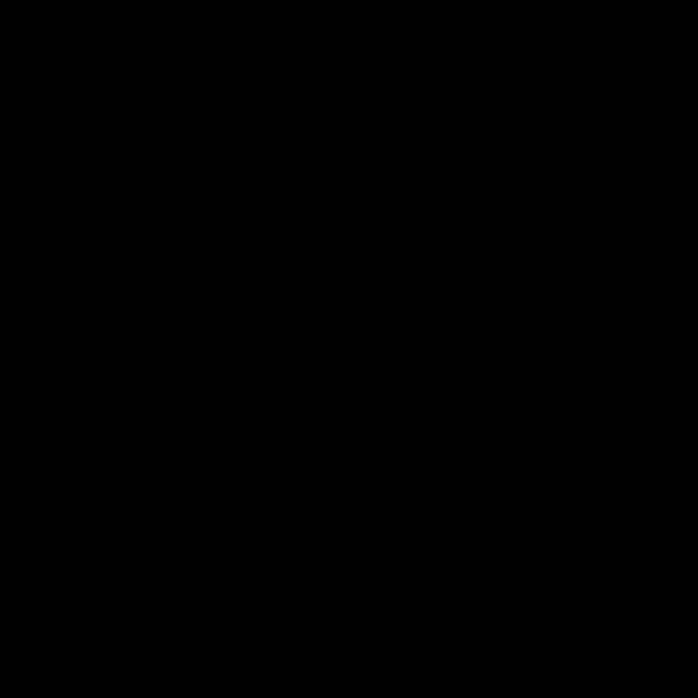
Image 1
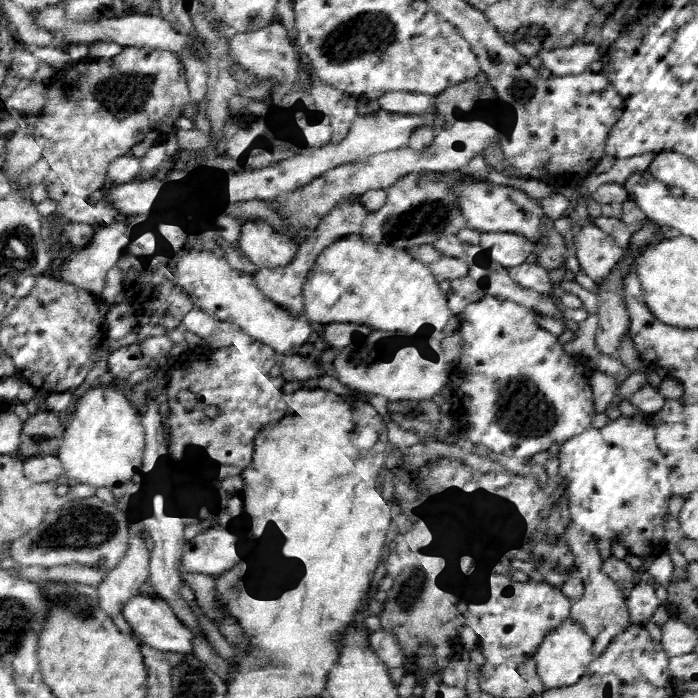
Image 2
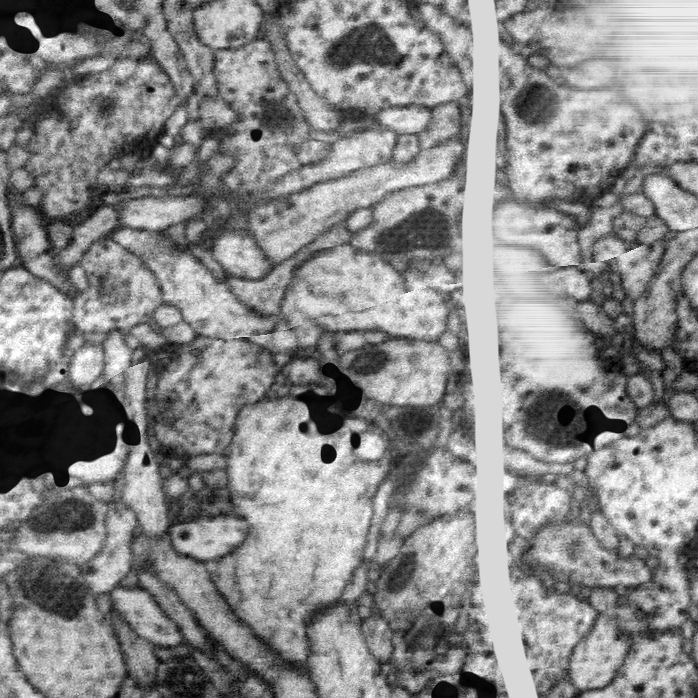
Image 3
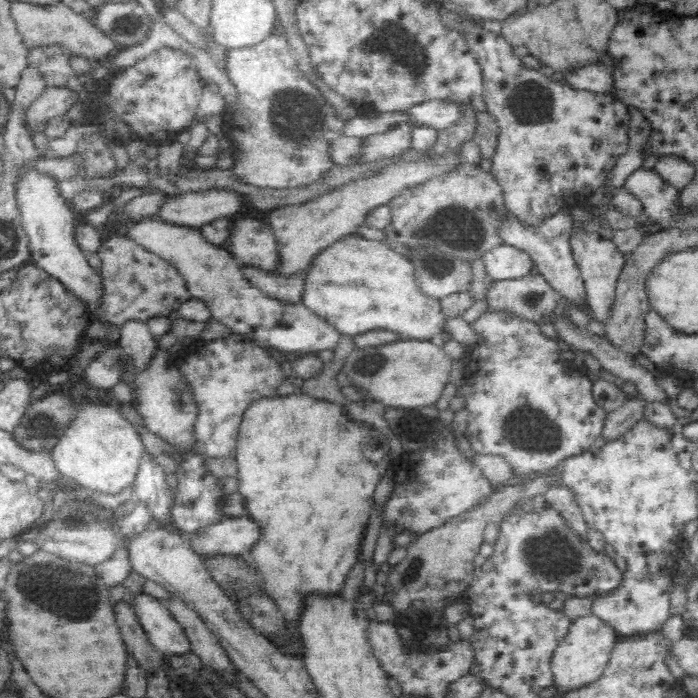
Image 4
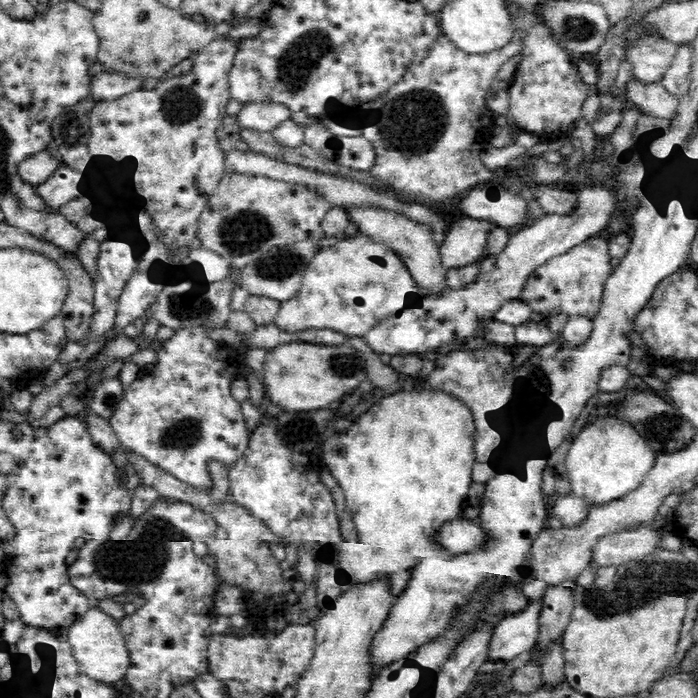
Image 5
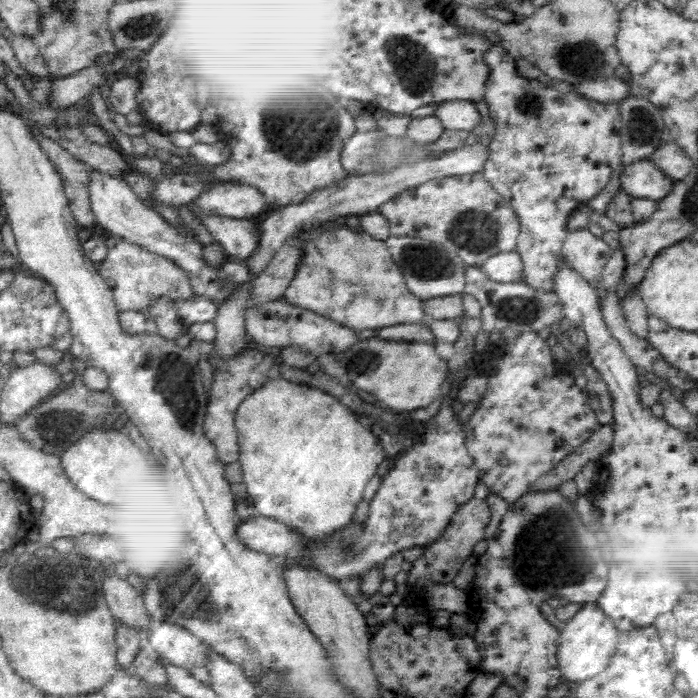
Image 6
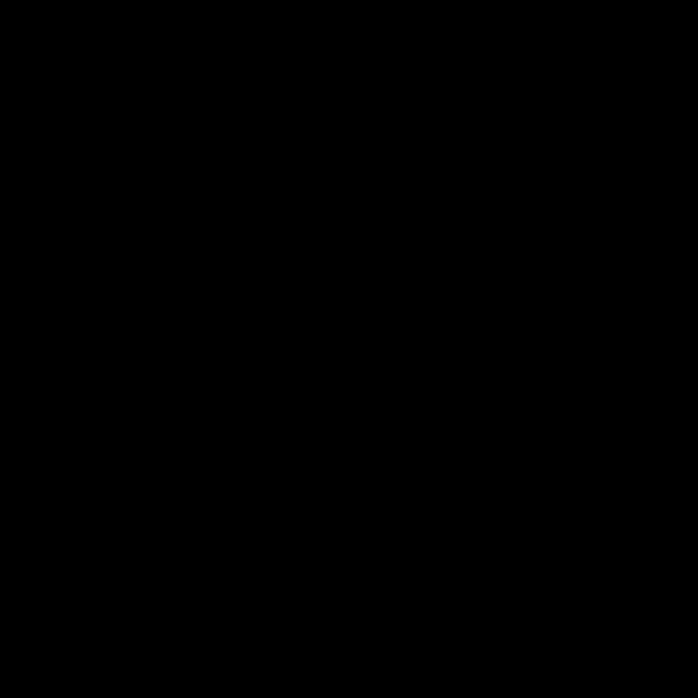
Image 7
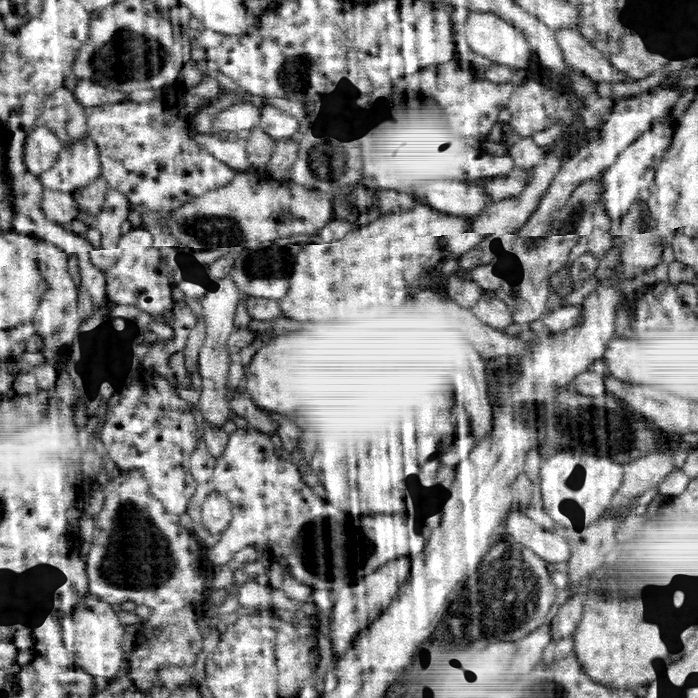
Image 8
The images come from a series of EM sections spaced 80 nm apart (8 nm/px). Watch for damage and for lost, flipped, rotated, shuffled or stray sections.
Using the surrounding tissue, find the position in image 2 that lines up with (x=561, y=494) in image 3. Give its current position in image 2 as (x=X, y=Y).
(x=529, y=489)

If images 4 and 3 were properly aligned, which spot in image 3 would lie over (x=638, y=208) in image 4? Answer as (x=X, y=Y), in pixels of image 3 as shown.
(x=653, y=209)

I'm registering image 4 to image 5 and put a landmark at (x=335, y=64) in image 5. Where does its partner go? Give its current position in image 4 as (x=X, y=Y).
(x=376, y=62)

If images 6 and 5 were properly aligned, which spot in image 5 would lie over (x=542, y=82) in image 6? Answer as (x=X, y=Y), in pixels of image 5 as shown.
(x=169, y=84)

